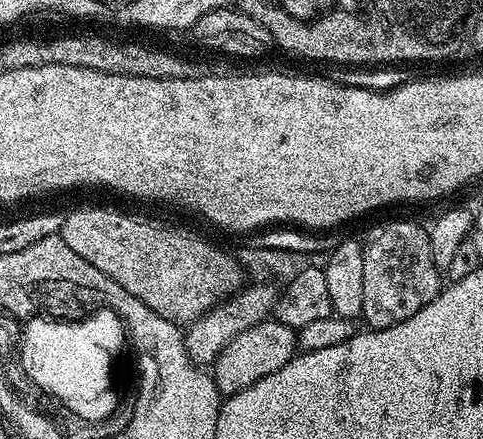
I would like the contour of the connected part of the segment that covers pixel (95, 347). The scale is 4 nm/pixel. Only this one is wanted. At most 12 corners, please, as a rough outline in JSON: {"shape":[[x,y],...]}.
{"shape":[[33,322],[20,369],[78,419],[109,418],[121,326]]}

